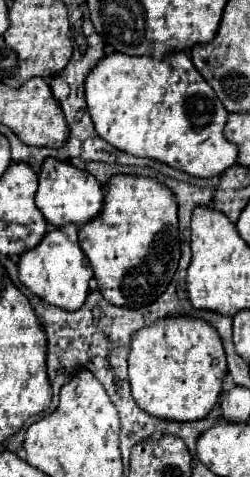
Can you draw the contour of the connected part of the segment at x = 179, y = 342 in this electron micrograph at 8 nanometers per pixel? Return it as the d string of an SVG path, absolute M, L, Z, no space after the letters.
M167 316L131 336L129 382L139 408L165 420L205 418L215 406L227 372L217 330L203 318Z

